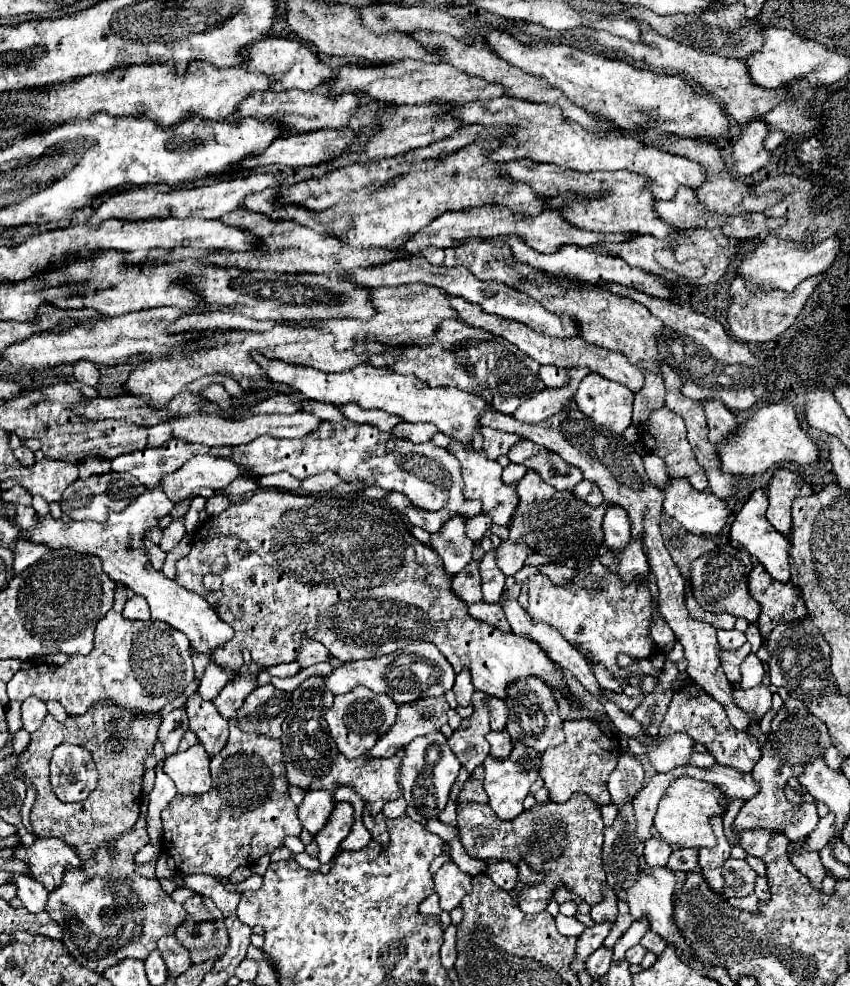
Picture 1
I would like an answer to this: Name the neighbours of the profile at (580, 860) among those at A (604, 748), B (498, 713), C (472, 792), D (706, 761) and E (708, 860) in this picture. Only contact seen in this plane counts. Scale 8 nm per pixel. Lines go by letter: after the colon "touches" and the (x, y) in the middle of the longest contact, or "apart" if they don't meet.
A: touches (572, 794)
B: apart
C: touches (473, 803)
D: apart
E: apart

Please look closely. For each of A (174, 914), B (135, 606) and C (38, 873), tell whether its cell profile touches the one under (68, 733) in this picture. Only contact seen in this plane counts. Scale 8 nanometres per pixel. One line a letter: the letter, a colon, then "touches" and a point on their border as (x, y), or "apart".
A: touches (115, 841)
B: apart
C: touches (66, 843)

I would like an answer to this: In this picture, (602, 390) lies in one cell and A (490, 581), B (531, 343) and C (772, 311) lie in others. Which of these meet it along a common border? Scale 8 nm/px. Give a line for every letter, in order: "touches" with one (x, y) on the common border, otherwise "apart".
A: apart
B: touches (614, 381)
C: apart

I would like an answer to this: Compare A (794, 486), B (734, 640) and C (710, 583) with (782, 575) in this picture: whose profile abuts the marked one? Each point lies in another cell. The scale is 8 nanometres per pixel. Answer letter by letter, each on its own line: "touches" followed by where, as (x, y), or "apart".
A: touches (767, 517)
B: apart
C: touches (747, 551)

